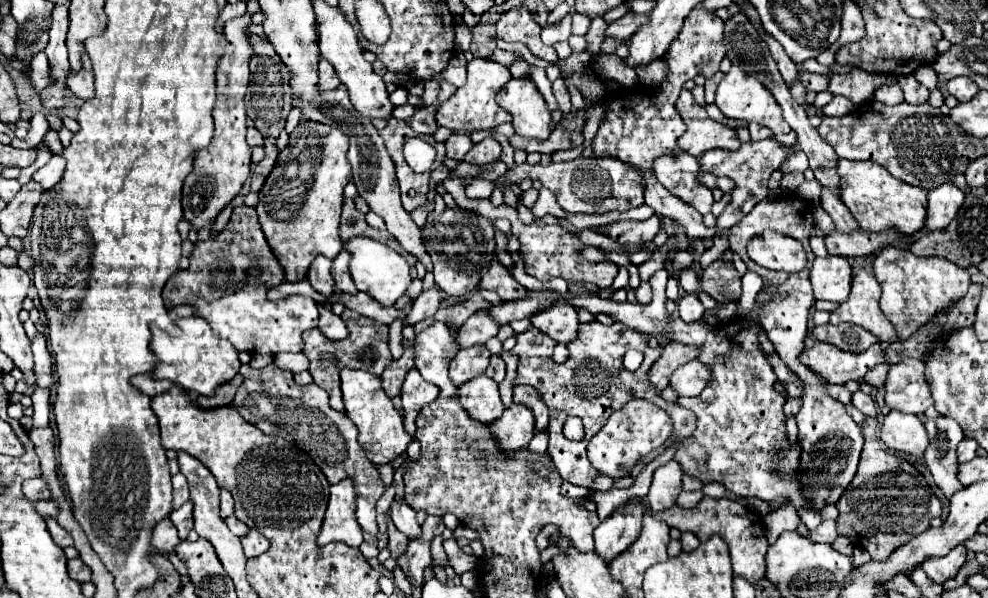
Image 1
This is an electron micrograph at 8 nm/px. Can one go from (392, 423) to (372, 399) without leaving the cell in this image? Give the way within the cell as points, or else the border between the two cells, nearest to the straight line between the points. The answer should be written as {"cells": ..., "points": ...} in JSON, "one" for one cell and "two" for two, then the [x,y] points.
{"cells":"one","points":[[378,413]]}

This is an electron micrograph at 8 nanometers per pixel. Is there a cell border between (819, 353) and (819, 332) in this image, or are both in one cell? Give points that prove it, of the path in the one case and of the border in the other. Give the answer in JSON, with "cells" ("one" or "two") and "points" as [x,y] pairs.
{"cells":"two","points":[[817,341],[832,343],[833,345],[840,347],[843,351],[850,351],[855,353],[866,351],[873,343],[878,342]]}

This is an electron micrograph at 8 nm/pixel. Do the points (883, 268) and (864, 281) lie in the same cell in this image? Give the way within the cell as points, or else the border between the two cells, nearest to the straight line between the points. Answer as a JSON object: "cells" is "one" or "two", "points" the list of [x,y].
{"cells":"two","points":[[871,269],[882,287],[880,308],[887,316],[887,319],[895,326],[899,340]]}

